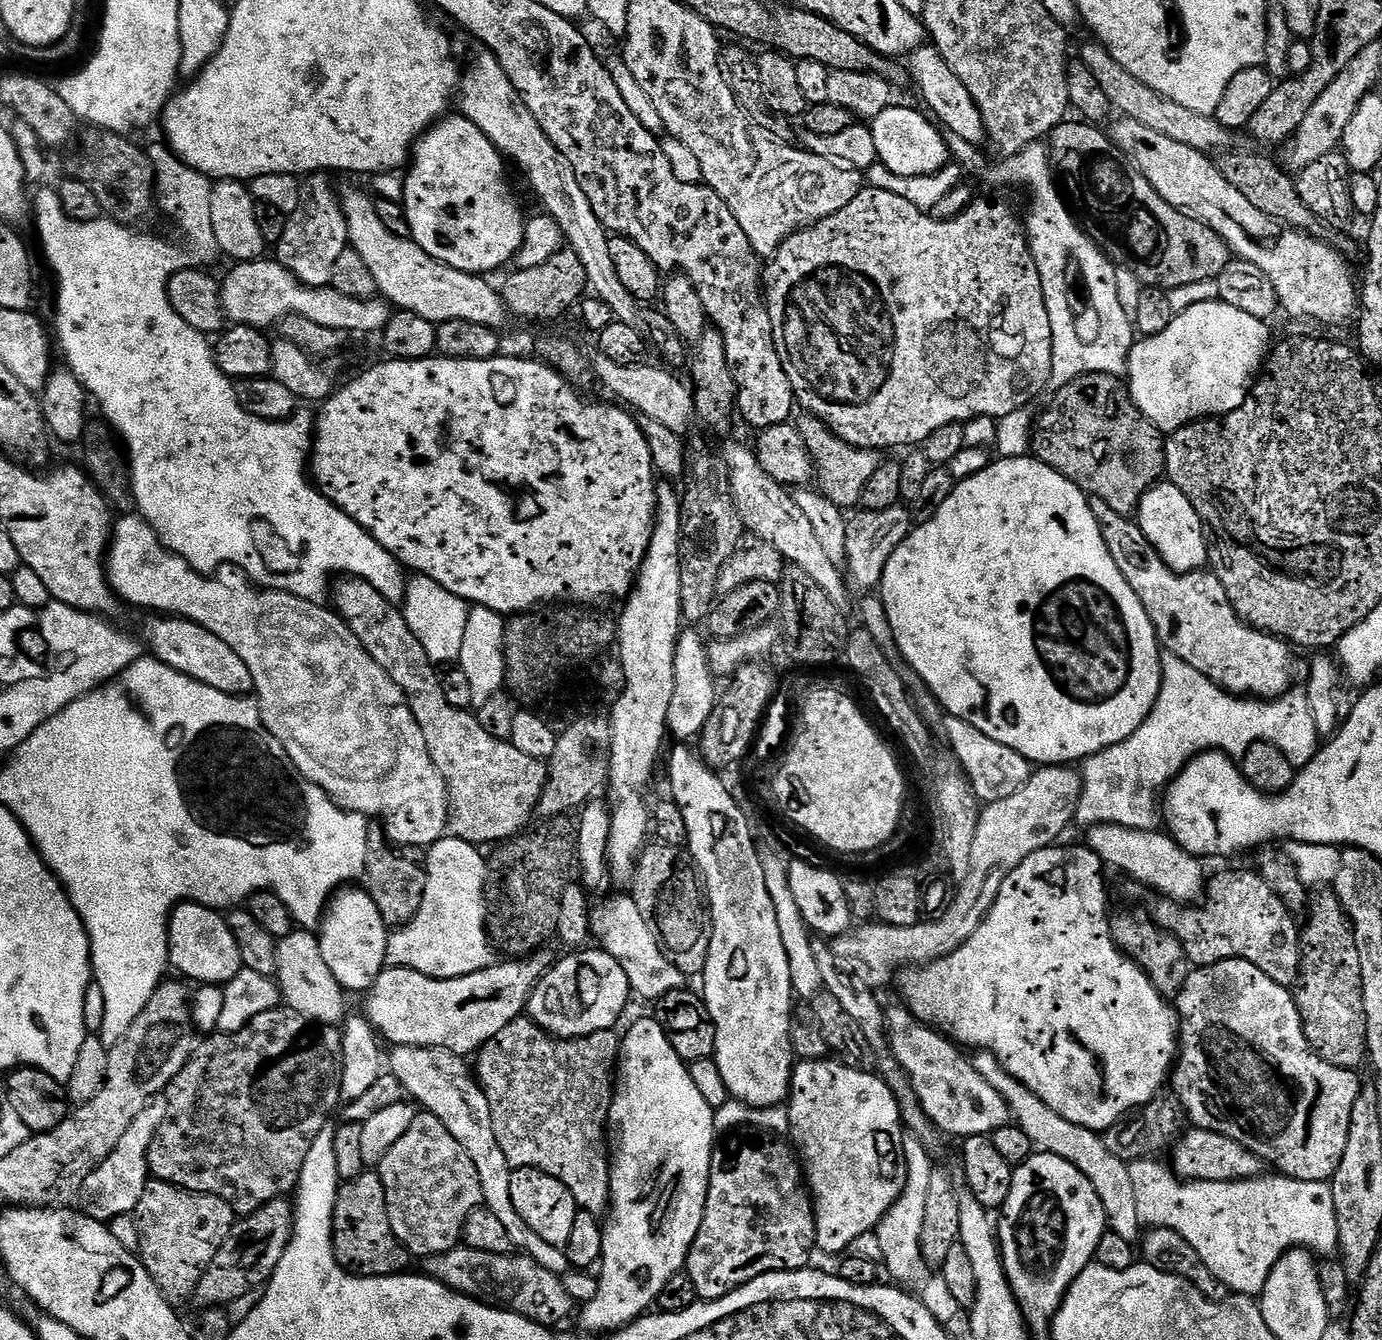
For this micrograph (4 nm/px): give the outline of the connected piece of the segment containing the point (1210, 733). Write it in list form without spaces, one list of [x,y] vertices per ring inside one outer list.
[[[1164,652],[1160,657],[1162,683],[1160,693],[1142,726],[1122,742],[1088,757],[1082,764],[1082,794],[1076,807],[1077,825],[1113,824],[1126,826],[1130,830],[1157,831],[1162,824],[1161,793],[1175,780],[1189,760],[1201,752],[1222,752],[1225,756],[1239,758],[1254,746],[1254,742],[1270,742],[1290,758],[1296,769],[1305,768],[1322,747],[1322,737],[1316,733],[1314,714],[1310,712],[1310,702],[1303,691],[1293,690],[1274,700],[1241,698],[1224,691],[1210,678],[1198,674],[1194,666],[1186,666],[1182,658]]]

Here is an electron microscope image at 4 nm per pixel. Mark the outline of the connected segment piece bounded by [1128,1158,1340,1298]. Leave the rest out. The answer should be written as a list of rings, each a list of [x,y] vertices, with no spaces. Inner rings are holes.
[[[1149,1158],[1146,1160],[1133,1160],[1128,1164],[1130,1179],[1134,1182],[1134,1199],[1138,1201],[1138,1218],[1141,1225],[1148,1228],[1169,1228],[1178,1234],[1182,1234],[1182,1238],[1186,1238],[1186,1242],[1190,1242],[1190,1246],[1194,1246],[1194,1250],[1198,1250],[1198,1258],[1202,1258],[1202,1262],[1206,1262],[1206,1270],[1210,1270],[1210,1274],[1214,1274],[1214,1278],[1218,1278],[1218,1282],[1222,1282],[1228,1288],[1229,1293],[1253,1298],[1259,1297],[1266,1286],[1266,1278],[1270,1278],[1270,1270],[1274,1270],[1276,1263],[1291,1248],[1311,1250],[1320,1258],[1332,1258],[1339,1253],[1338,1218],[1334,1214],[1334,1194],[1332,1193],[1331,1183],[1323,1180],[1318,1182],[1302,1182],[1301,1180],[1292,1180],[1289,1176],[1281,1176],[1279,1174],[1271,1174],[1272,1176],[1264,1174],[1254,1180],[1235,1180],[1234,1182],[1181,1180],[1167,1163],[1159,1164],[1160,1162],[1159,1159]]]

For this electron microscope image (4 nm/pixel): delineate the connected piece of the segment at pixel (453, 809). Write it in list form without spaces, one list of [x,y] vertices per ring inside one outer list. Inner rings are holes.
[[[341,580],[344,581],[334,588],[335,611],[348,625],[348,629],[360,639],[362,646],[374,658],[374,662],[378,662],[378,666],[382,666],[382,670],[386,670],[386,674],[390,674],[392,681],[404,691],[410,710],[422,730],[422,738],[426,738],[426,750],[448,788],[448,832],[457,836],[459,840],[477,846],[492,843],[495,845],[497,842],[521,835],[531,825],[528,823],[531,822],[532,815],[537,815],[540,807],[540,795],[548,781],[547,763],[522,754],[522,750],[518,750],[508,740],[499,740],[494,738],[494,734],[486,734],[479,719],[471,711],[451,708],[446,702],[446,694],[442,694],[437,665],[427,657],[422,643],[411,632],[403,611],[393,601],[378,594],[378,590],[374,590],[374,586],[370,586],[364,580]]]

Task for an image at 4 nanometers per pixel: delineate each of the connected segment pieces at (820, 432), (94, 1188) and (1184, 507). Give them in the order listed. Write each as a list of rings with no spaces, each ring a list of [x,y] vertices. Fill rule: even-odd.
[[[800,414],[795,417],[794,423],[806,442],[806,450],[812,455],[814,480],[820,483],[817,484],[818,491],[830,502],[834,502],[834,506],[845,510],[855,509],[862,498],[862,490],[866,490],[866,482],[870,482],[874,470],[878,470],[882,463],[881,453],[874,448],[850,446],[850,442],[838,438],[838,434],[834,434],[830,426],[826,426],[826,422],[817,416]]]
[[[161,1094],[145,1106],[142,1114],[134,1118],[134,1122],[130,1122],[130,1130],[122,1134],[118,1146],[114,1146],[112,1153],[84,1179],[78,1204],[85,1216],[111,1222],[119,1216],[132,1216],[135,1213],[138,1202],[142,1198],[142,1190],[150,1179],[148,1151],[158,1126],[162,1126],[162,1118],[166,1118],[166,1098]]]
[[[1161,482],[1153,486],[1142,498],[1138,509],[1138,523],[1142,534],[1158,550],[1162,562],[1174,572],[1199,572],[1208,564],[1208,537],[1204,524],[1198,518],[1190,498],[1178,490],[1171,482]]]

